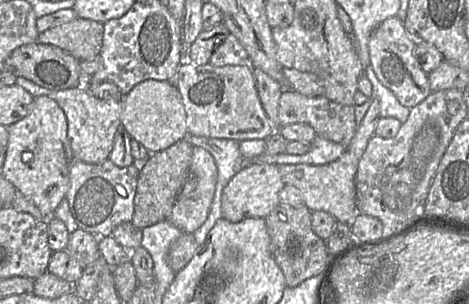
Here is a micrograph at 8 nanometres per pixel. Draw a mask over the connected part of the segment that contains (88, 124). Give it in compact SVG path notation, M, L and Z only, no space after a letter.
M85 86L52 93L67 118L67 135L74 158L88 164L107 160L114 145L115 135L121 128L123 100L96 98Z

